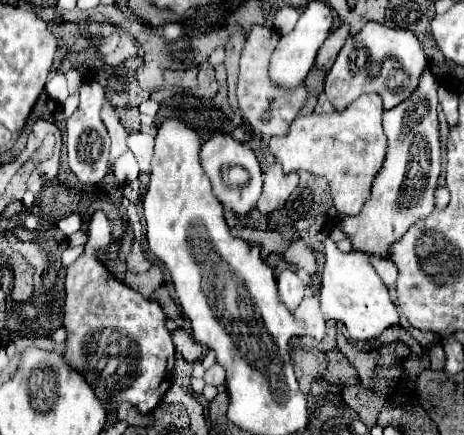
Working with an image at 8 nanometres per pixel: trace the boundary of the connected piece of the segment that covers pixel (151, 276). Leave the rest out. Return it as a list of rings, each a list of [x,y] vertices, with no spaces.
[[[153,265],[145,273],[127,273],[123,283],[129,285],[129,287],[133,287],[133,289],[137,289],[145,297],[149,297],[157,287],[163,285],[163,271],[161,271],[159,265]]]

